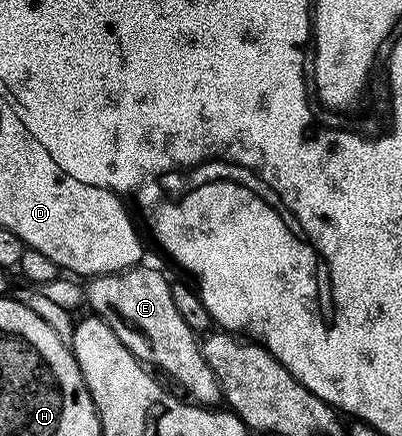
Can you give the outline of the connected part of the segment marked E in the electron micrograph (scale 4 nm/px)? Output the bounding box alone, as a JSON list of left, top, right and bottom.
[85,267,223,405]

